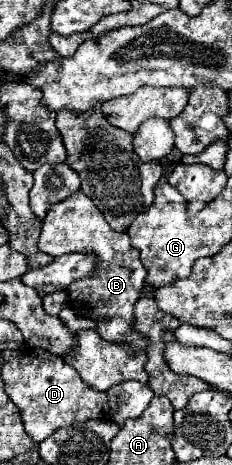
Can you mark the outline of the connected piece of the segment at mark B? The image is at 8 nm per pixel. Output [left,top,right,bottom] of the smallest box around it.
[38,190,148,352]

